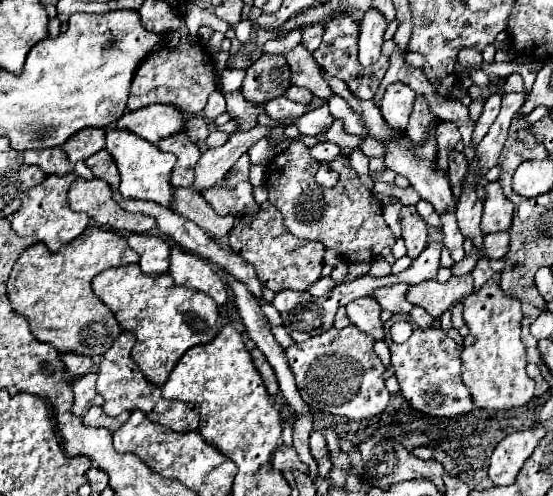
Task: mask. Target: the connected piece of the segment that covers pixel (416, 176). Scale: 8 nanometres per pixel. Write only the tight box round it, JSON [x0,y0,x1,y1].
[322,69,456,213]

